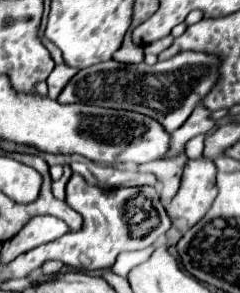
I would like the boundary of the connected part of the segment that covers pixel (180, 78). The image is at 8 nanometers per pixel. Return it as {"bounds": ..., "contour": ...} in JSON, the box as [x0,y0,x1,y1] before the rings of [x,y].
{"bounds":[59,51,221,133],"contour":[[[181,51],[167,61],[157,61],[155,65],[137,63],[127,65],[119,61],[105,61],[99,65],[91,65],[87,69],[79,69],[71,83],[59,95],[59,103],[95,103],[99,107],[111,109],[129,109],[157,119],[165,131],[173,133],[179,129],[197,103],[211,91],[211,87],[219,81],[219,65],[221,59],[213,53],[199,51]]]}

